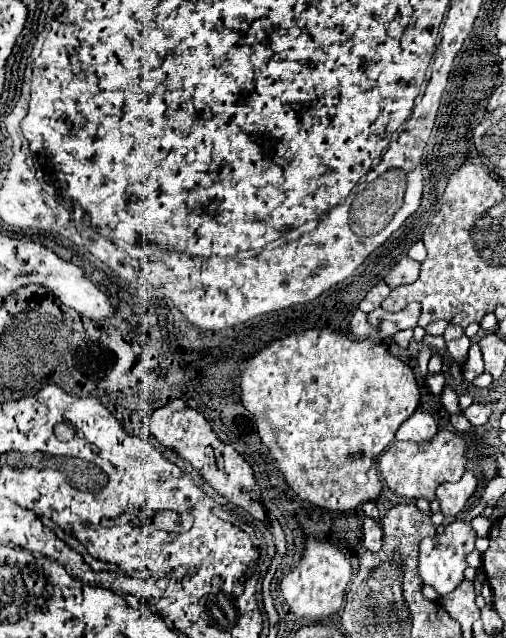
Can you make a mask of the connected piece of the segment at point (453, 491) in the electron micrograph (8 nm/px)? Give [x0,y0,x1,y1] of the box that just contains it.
[436,470,478,516]

